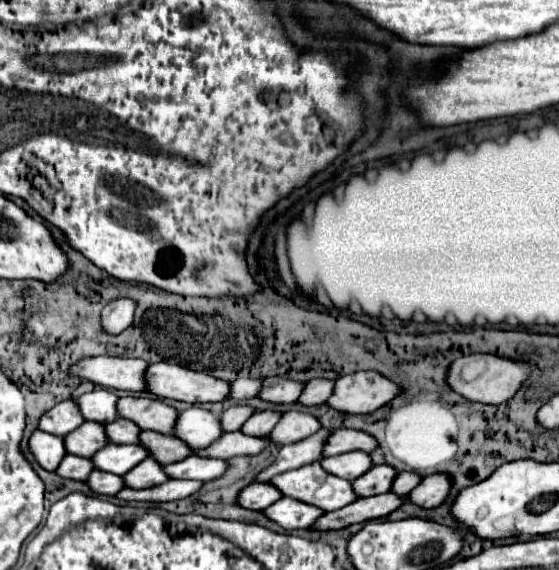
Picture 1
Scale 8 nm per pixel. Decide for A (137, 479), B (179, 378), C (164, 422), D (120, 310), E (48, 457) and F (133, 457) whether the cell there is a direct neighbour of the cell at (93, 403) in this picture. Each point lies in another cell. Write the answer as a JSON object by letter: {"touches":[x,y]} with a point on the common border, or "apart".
{"A":"apart","B":"apart","C":{"touches":[114,407]},"D":"apart","E":"apart","F":"apart"}

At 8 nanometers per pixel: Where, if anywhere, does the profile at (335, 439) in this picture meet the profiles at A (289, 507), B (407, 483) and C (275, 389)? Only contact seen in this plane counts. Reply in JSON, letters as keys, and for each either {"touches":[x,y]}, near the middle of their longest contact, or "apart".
{"A":"apart","B":"apart","C":"apart"}

